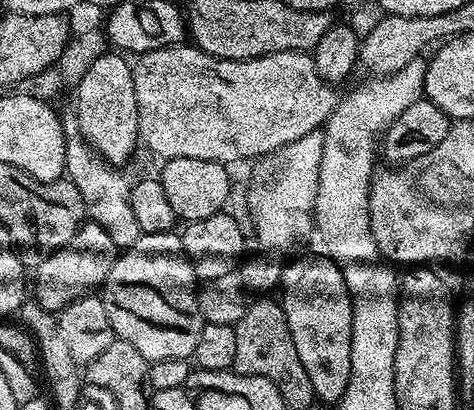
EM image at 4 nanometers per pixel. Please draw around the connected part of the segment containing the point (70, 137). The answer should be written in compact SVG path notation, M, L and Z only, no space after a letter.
M67 114L61 116L61 125L65 131L65 176L79 190L83 197L86 217L92 223L103 226L107 230L111 242L115 242L118 250L124 250L142 236L141 227L131 210L131 184L120 167L108 164L93 147L81 136L77 125L76 115Z

